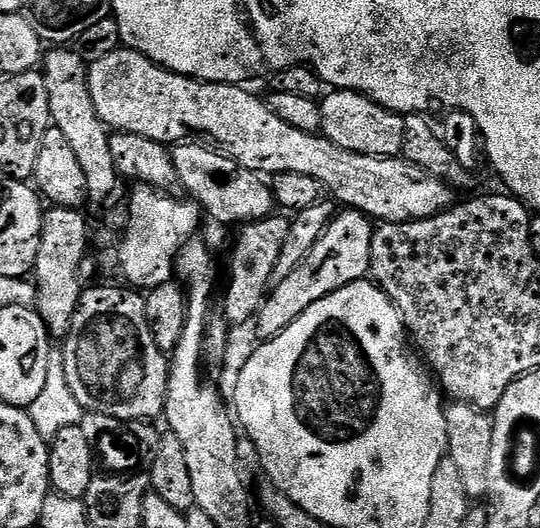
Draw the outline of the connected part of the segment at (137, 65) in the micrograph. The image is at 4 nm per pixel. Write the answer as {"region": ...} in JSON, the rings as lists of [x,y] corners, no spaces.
{"region":[[[123,47],[104,55],[104,59],[89,62],[86,82],[92,103],[96,107],[96,115],[100,115],[106,128],[111,131],[135,133],[167,147],[189,142],[190,133],[203,133],[207,137],[203,138],[211,146],[217,147],[227,157],[233,157],[256,174],[295,173],[320,179],[327,194],[332,195],[339,206],[360,211],[378,223],[408,223],[428,219],[444,212],[456,201],[455,190],[401,155],[372,157],[344,151],[344,147],[336,147],[336,143],[332,143],[327,137],[296,131],[296,127],[284,123],[284,119],[276,116],[265,100],[261,101],[256,94],[249,93],[246,90],[249,88],[242,85],[221,85],[215,81],[195,81],[192,77],[171,73],[170,70],[155,65],[135,49]]]}

